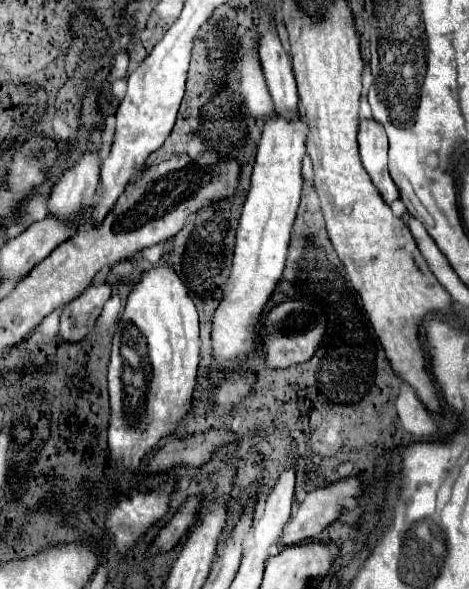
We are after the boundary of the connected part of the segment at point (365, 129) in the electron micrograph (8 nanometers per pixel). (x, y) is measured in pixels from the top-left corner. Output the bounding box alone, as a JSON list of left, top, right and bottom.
[357,119,399,205]

